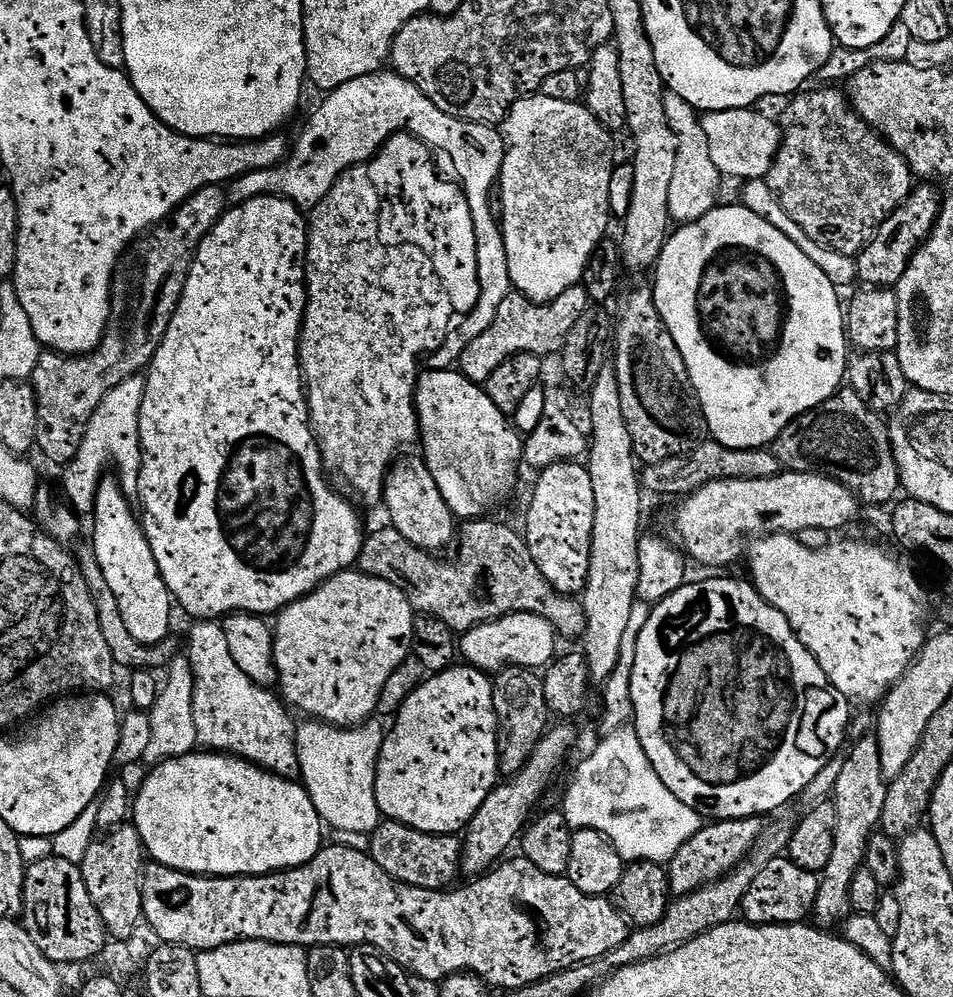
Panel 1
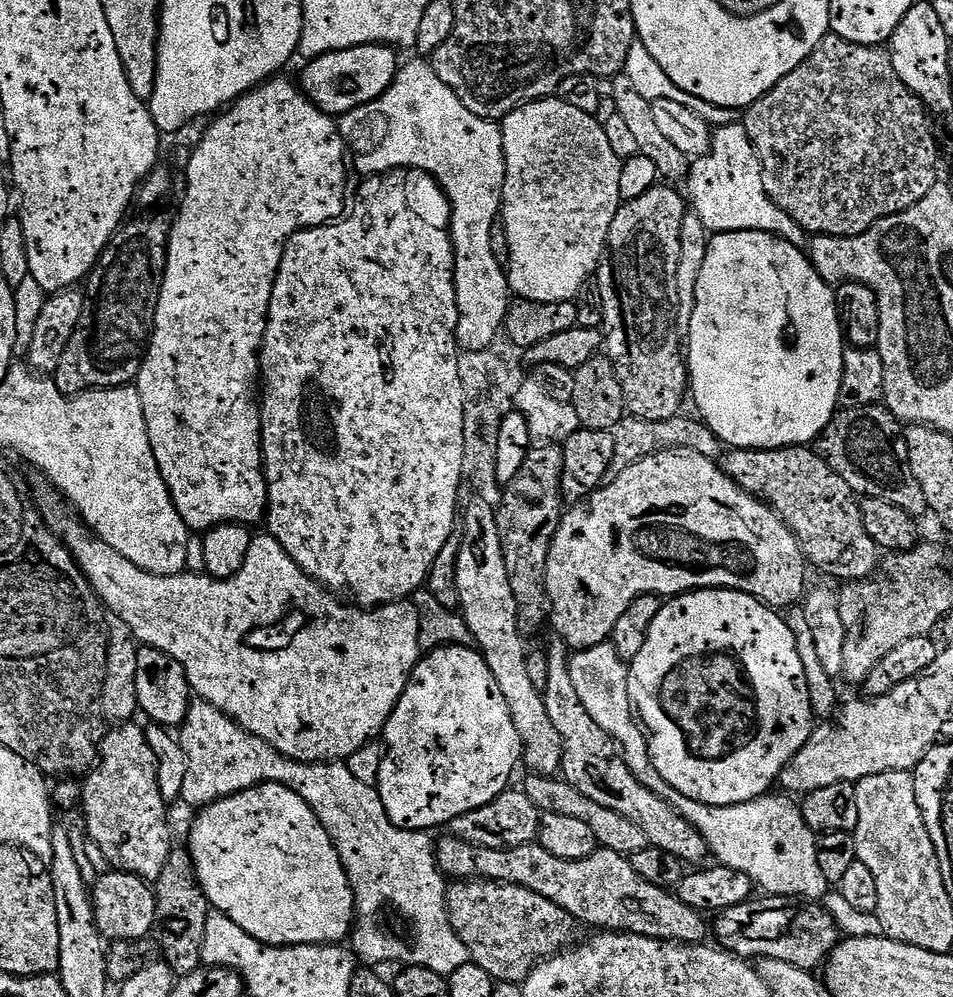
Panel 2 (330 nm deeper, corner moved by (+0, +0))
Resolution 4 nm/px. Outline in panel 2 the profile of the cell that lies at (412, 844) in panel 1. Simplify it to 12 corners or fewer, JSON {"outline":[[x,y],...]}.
{"outline":[[539,842],[436,844],[453,881],[550,898],[596,930],[703,944],[705,913],[597,847],[554,858]]}

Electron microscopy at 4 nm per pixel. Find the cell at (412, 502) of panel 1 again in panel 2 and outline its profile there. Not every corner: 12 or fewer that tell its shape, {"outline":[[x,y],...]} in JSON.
{"outline":[[496,509],[462,512],[459,611],[518,726],[523,763],[556,776],[562,738],[529,649]]}

